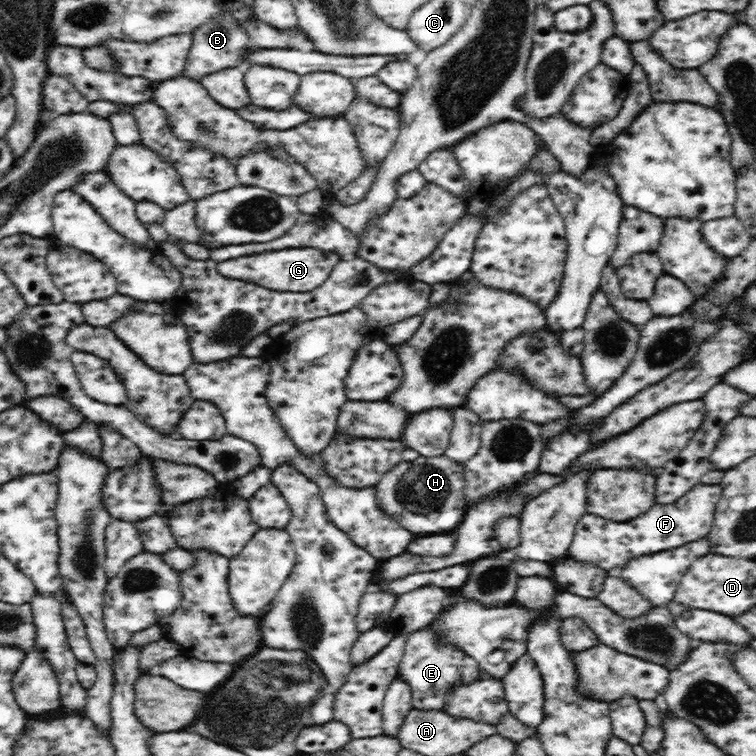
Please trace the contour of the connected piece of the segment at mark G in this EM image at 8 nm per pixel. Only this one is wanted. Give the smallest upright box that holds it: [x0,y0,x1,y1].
[218,248,342,293]

